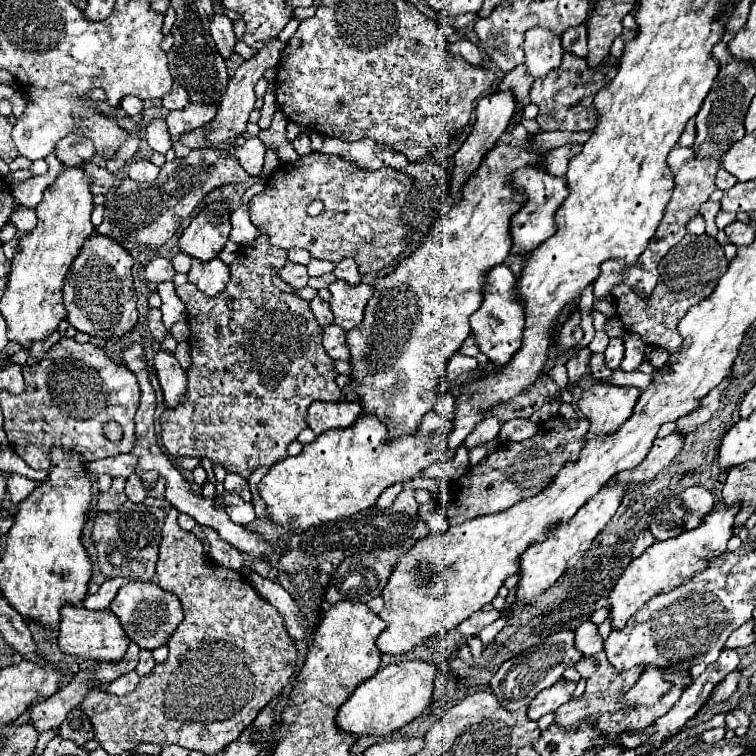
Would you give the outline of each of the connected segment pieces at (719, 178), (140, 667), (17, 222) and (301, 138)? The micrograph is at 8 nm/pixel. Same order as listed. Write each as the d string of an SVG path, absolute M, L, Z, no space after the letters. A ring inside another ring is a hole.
M720 169L718 171L718 175L716 175L716 187L718 189L722 189L722 191L728 191L730 187L734 187L738 183L738 179L734 179L732 175L728 175L724 169Z
M142 649L140 651L140 661L138 661L138 665L136 665L136 673L142 677L142 675L148 675L152 669L154 669L154 665L156 665L156 661L154 661L154 657L152 657L152 651L146 651L146 649Z
M22 207L20 211L16 211L10 219L10 223L20 229L20 231L32 231L36 227L36 209L28 209Z
M300 133L294 141L292 141L292 145L294 145L294 149L296 149L296 153L298 155L308 155L312 149L310 149L310 137L306 135L306 133Z

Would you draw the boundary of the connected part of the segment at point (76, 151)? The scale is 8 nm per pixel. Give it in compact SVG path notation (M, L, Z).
M72 133L56 145L56 157L66 167L84 165L92 155L96 155L92 141L88 141L88 137L80 137L80 133Z

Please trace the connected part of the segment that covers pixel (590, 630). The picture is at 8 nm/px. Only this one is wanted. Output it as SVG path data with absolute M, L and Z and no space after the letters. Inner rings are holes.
M584 621L576 629L576 647L582 653L586 653L588 657L602 651L604 649L604 639L598 635L598 625L594 625L592 621Z

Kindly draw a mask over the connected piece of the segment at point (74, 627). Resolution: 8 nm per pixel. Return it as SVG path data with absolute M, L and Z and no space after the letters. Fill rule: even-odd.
M64 607L62 609L62 623L60 623L60 635L58 635L58 647L66 655L74 655L82 661L120 661L128 649L128 635L124 633L120 621L116 621L116 615L110 609L104 611L88 611L84 607Z

